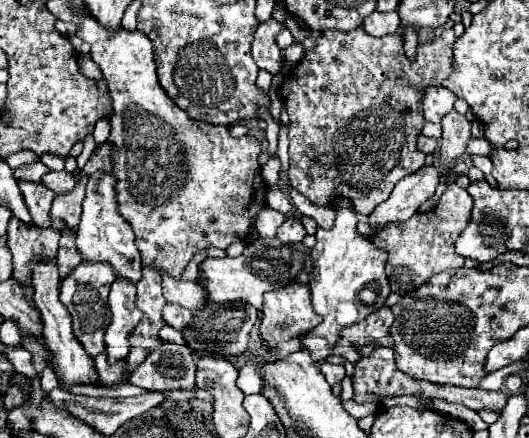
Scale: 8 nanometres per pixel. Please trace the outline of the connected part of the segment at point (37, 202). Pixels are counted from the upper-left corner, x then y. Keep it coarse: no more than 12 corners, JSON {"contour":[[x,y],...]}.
{"contour":[[19,183],[25,205],[39,227],[65,229],[51,219],[55,193],[43,183]]}

